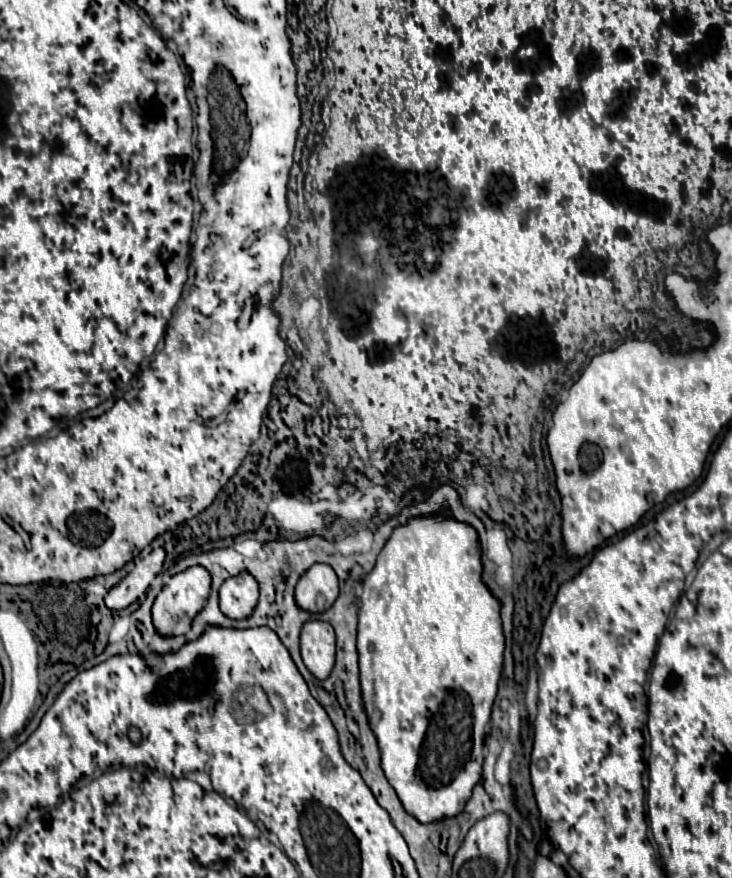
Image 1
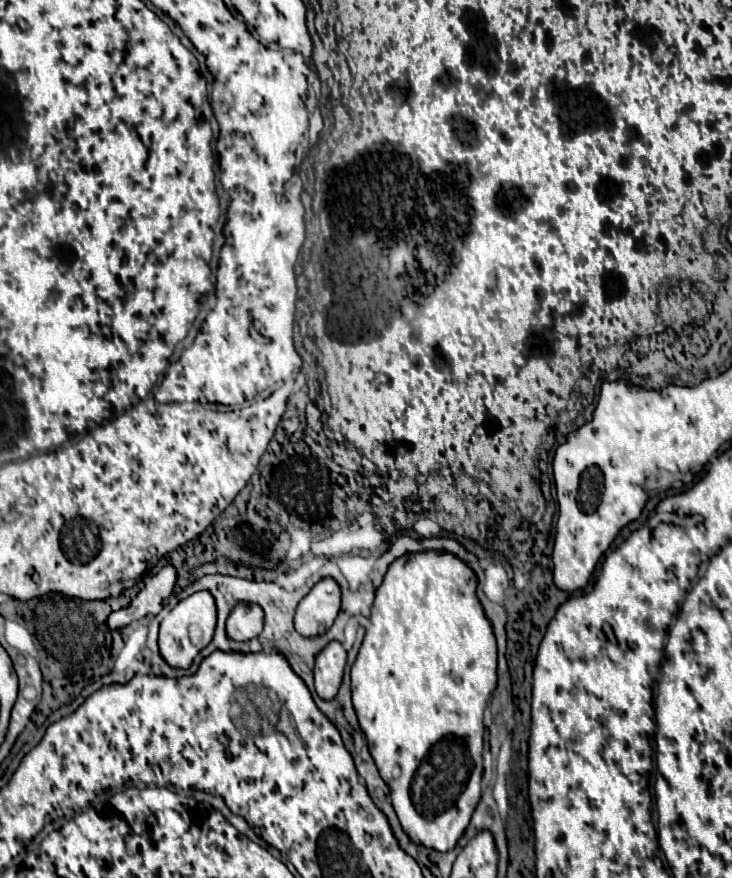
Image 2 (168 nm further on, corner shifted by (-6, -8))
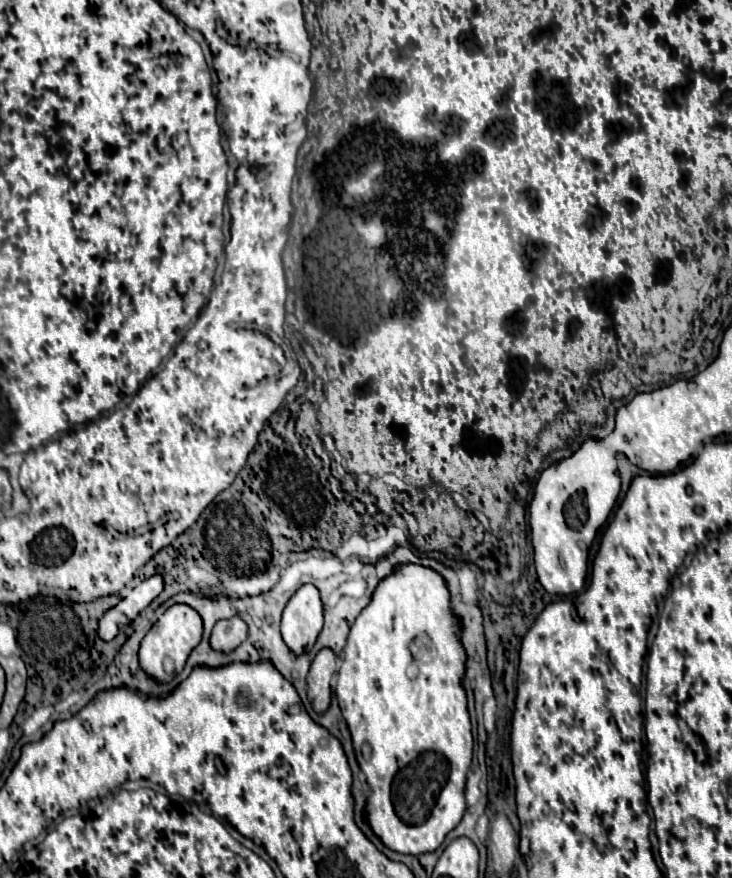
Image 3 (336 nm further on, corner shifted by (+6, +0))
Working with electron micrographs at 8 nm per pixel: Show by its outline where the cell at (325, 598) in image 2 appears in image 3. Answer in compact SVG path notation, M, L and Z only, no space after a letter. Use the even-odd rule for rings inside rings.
M304 584L286 604L282 614L282 638L292 654L312 650L322 630L322 600L312 584Z

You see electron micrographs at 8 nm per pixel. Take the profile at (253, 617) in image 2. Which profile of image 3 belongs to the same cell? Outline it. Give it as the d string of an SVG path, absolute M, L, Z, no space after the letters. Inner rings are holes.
M230 618L230 620L220 620L210 636L210 646L218 652L230 654L232 650L236 650L244 638L246 638L248 626L240 620L240 618Z

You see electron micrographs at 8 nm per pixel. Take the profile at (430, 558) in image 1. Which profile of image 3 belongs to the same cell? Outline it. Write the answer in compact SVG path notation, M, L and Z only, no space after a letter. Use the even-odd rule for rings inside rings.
M400 566L378 584L372 602L356 618L336 678L336 698L370 788L364 806L366 822L384 846L400 854L434 852L466 810L464 786L472 760L472 732L466 694L460 686L466 654L464 648L454 648L454 630L458 632L460 626L450 614L450 594L444 578L432 570L432 582L426 582L424 566Z

